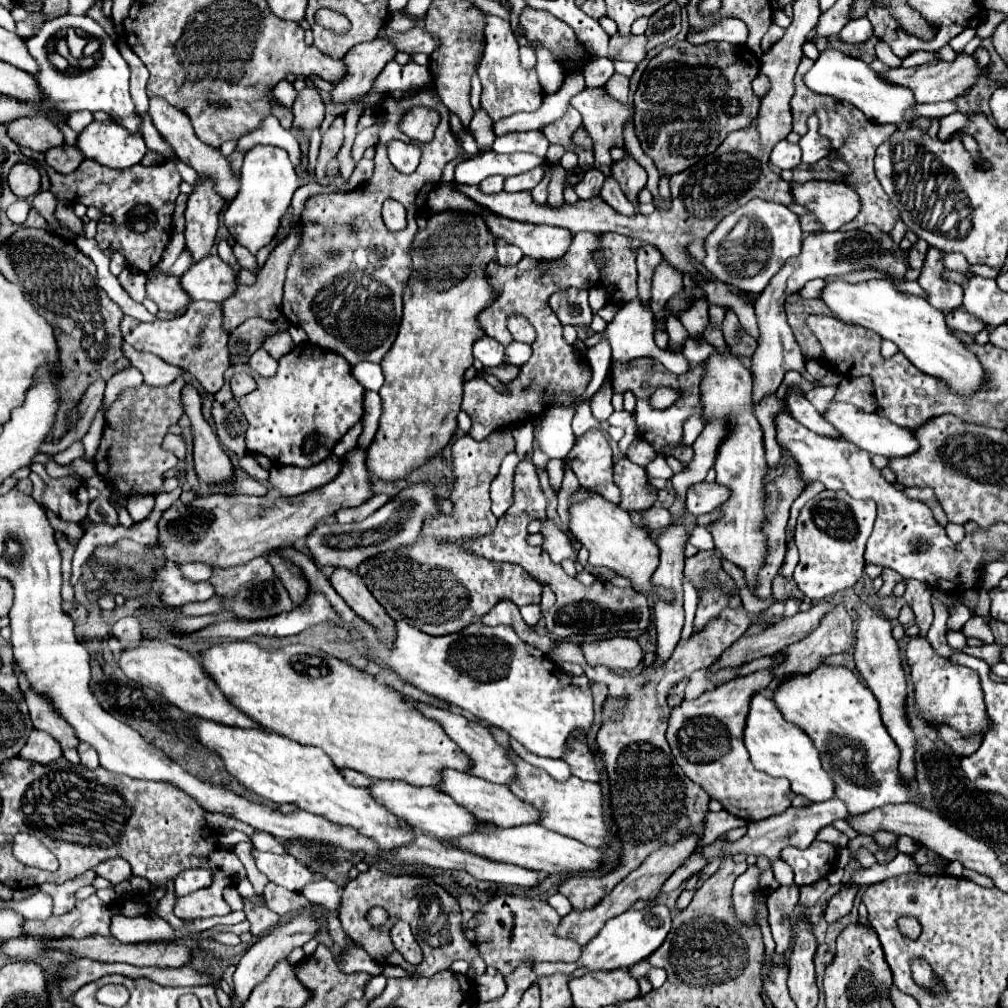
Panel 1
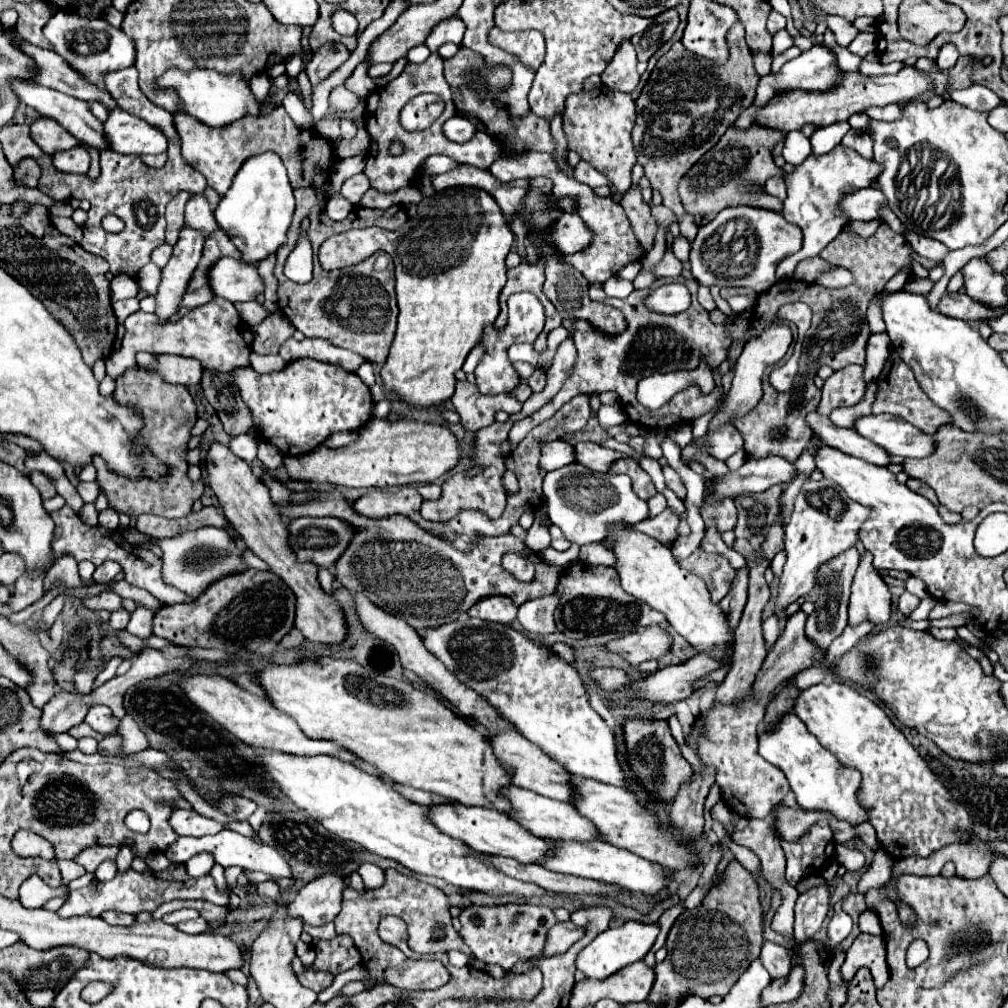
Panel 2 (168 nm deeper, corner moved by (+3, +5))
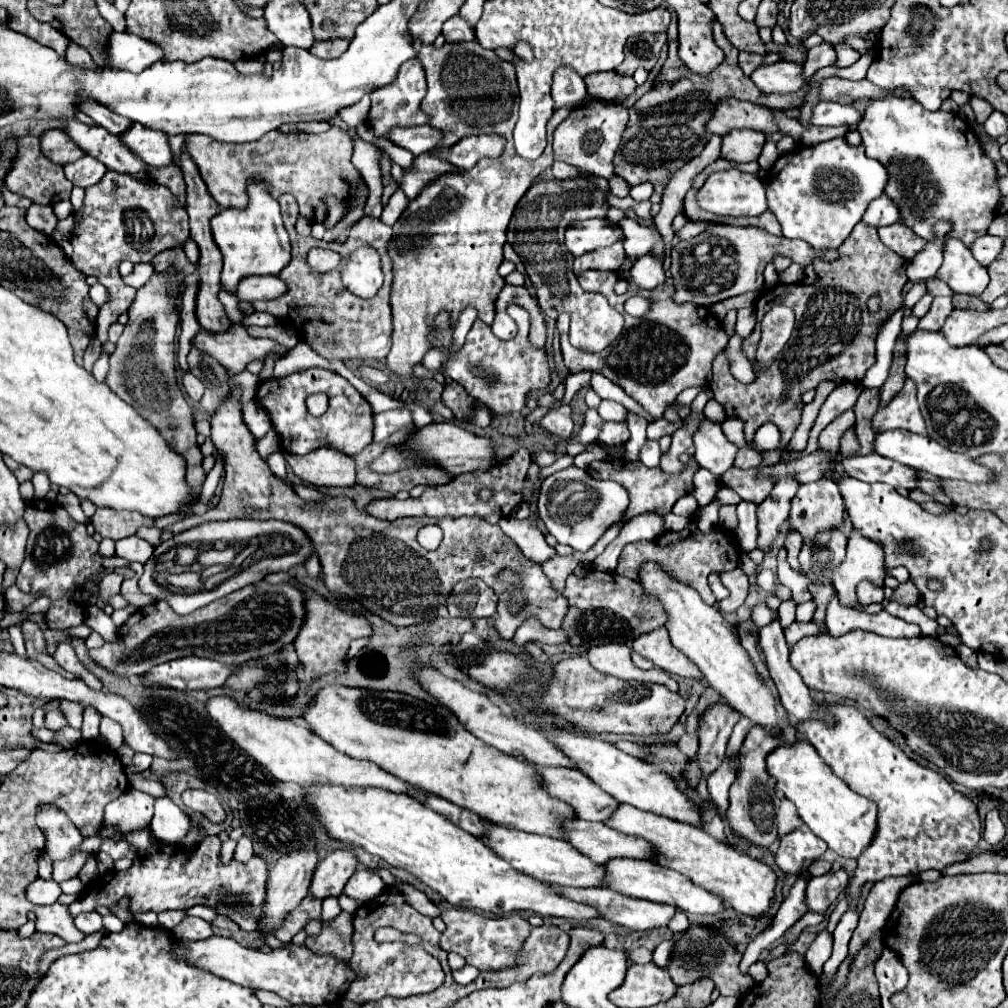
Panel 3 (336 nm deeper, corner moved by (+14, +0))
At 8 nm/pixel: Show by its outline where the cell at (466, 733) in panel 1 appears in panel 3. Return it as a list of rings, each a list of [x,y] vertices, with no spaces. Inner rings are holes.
[[[531,762],[531,768],[537,776],[541,776],[541,788],[549,796],[569,804],[577,818],[603,822],[609,818],[609,812],[617,808],[617,800],[597,788],[587,776],[583,776],[575,768],[541,766],[535,762]]]

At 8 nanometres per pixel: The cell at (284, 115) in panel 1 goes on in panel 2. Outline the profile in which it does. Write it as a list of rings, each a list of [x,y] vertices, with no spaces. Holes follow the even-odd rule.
[[[280,105],[276,109],[272,109],[272,113],[268,113],[268,115],[246,117],[224,129],[212,129],[212,127],[200,123],[198,119],[192,119],[190,115],[180,115],[180,113],[174,115],[174,121],[176,121],[176,131],[182,139],[182,157],[194,169],[198,169],[206,177],[208,185],[214,191],[218,191],[220,195],[224,195],[230,189],[232,179],[238,173],[238,169],[242,167],[242,163],[264,151],[272,151],[282,159],[282,163],[288,169],[290,185],[294,189],[312,187],[314,177],[320,171],[330,173],[336,163],[336,151],[334,151],[332,141],[310,129],[308,131],[298,129],[294,125],[294,121],[290,119],[290,115]]]

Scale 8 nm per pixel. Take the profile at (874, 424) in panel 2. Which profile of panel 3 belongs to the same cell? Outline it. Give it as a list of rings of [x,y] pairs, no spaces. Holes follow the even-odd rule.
[[[885,430],[885,432],[877,432],[875,440],[873,440],[873,452],[891,458],[895,462],[907,464],[915,470],[923,470],[929,472],[933,476],[939,478],[955,478],[955,480],[967,480],[967,482],[989,482],[993,476],[985,466],[975,464],[969,456],[965,454],[957,454],[951,452],[949,448],[937,444],[935,440],[931,440],[929,436],[917,436],[913,432],[907,430]]]

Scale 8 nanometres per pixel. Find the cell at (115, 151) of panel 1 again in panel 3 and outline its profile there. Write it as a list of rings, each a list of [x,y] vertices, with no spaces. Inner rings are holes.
[[[133,122],[131,128],[119,134],[119,140],[149,166],[169,166],[173,162],[165,132],[153,132],[151,128]]]

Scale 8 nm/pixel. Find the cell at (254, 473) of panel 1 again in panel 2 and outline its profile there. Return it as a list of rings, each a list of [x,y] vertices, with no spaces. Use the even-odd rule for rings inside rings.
[[[260,441],[260,447],[258,447],[258,461],[262,463],[262,467],[266,469],[278,469],[284,461],[284,455],[280,455],[276,451],[276,447],[268,447],[264,441]]]

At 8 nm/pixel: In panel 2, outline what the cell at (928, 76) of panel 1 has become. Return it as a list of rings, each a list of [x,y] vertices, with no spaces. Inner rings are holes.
[[[906,67],[896,75],[878,75],[866,77],[856,73],[844,73],[840,87],[832,87],[832,91],[790,91],[780,97],[770,99],[764,107],[760,107],[754,115],[754,123],[760,127],[770,127],[778,131],[792,131],[802,129],[806,123],[814,123],[818,127],[826,127],[838,121],[848,121],[850,115],[862,113],[866,107],[872,105],[890,105],[890,103],[908,103],[926,91],[932,89],[930,77],[914,67]]]

